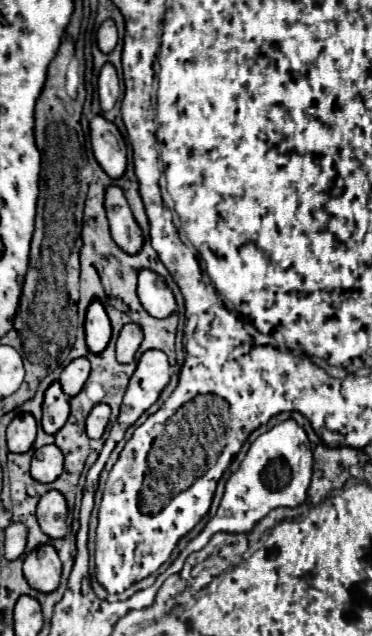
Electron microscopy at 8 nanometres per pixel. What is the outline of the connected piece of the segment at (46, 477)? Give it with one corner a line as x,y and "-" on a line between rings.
46,445
34,451
32,457
32,477
40,483
52,483
62,475
64,469
64,455
56,445

